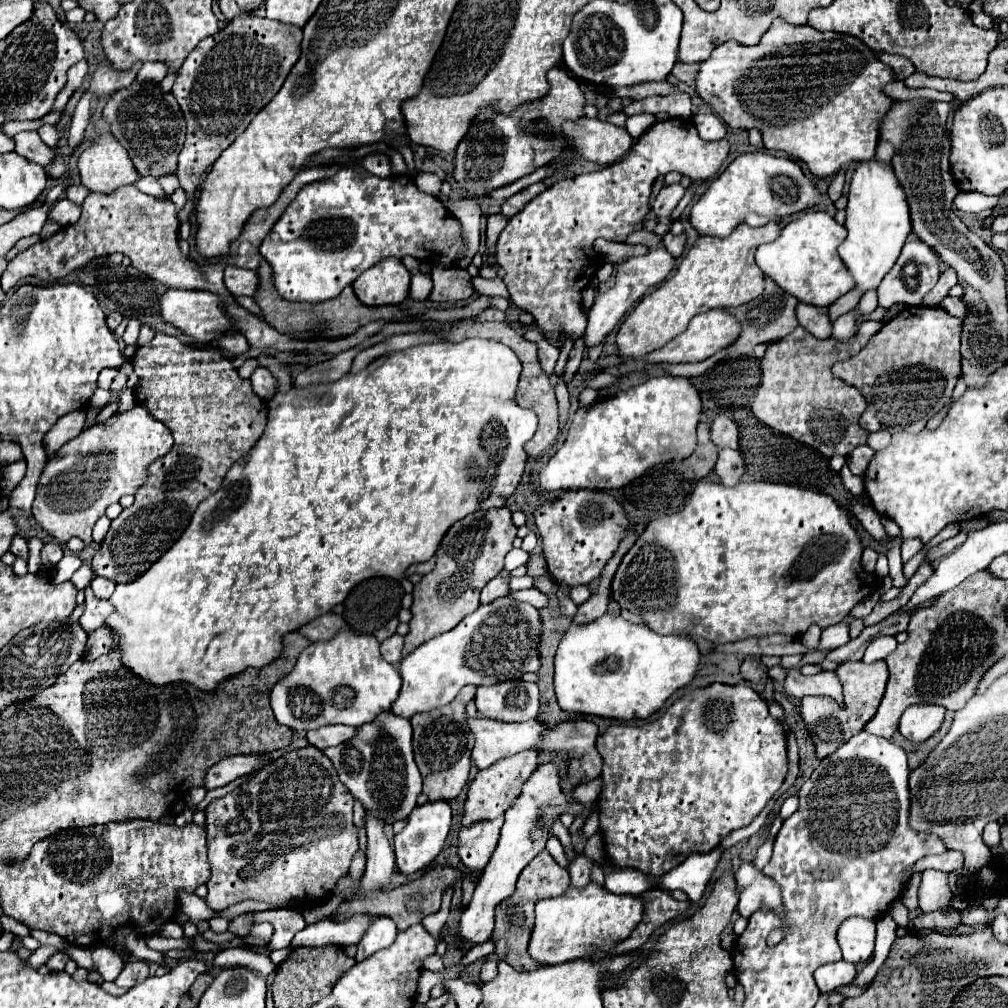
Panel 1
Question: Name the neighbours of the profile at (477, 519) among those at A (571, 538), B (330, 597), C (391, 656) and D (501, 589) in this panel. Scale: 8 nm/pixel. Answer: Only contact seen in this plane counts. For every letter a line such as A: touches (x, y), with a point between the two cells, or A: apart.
A: apart
B: touches (465, 517)
C: touches (402, 647)
D: touches (484, 586)

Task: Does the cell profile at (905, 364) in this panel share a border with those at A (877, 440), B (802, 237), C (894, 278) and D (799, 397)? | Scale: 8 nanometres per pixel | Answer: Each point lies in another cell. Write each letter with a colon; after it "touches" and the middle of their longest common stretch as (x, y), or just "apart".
A: touches (881, 430)
B: apart
C: touches (914, 305)
D: touches (854, 385)

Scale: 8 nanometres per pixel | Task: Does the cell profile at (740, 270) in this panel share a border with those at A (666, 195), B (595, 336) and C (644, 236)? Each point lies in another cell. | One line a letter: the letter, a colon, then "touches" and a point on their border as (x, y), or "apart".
A: apart
B: touches (639, 300)
C: apart

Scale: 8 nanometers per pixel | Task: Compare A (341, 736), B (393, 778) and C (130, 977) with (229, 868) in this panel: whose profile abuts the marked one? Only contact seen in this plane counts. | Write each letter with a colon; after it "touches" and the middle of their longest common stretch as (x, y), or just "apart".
A: touches (317, 747)
B: touches (338, 775)
C: apart

